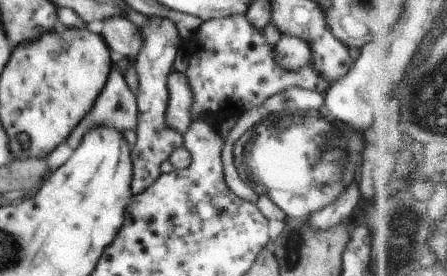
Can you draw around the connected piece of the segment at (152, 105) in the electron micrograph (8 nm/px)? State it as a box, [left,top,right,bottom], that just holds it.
[131,16,183,195]

